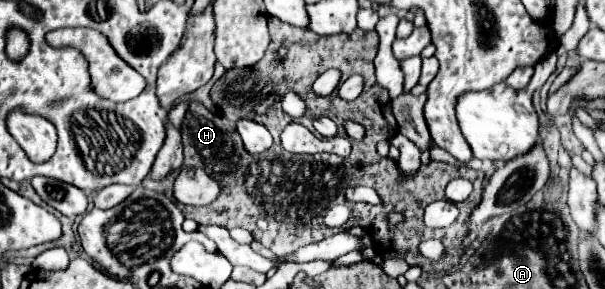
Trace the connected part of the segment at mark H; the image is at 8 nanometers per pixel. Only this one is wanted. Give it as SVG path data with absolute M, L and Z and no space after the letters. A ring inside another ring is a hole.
M270 17L268 27L270 27L272 41L270 41L270 47L266 49L262 63L256 63L250 69L242 69L242 75L234 75L232 71L228 71L224 77L220 77L214 83L212 93L210 93L212 103L214 103L212 111L206 109L198 101L190 103L190 107L186 111L186 117L182 123L184 165L186 167L202 167L214 179L220 179L222 193L220 193L220 199L209 206L194 207L177 203L176 205L183 211L185 218L193 219L200 225L216 224L226 227L226 229L244 227L254 235L256 241L260 241L264 247L268 247L274 255L292 253L298 247L304 247L308 243L324 239L326 235L360 225L366 229L366 233L372 235L374 245L376 245L376 249L380 249L382 257L404 259L408 265L422 267L424 273L442 273L442 271L450 271L454 265L458 265L460 257L464 255L464 249L468 247L466 245L466 237L470 233L468 231L468 217L472 215L474 207L478 207L478 203L482 199L484 173L472 171L468 167L456 167L456 165L448 165L448 163L440 163L440 161L430 161L428 165L422 165L418 169L418 173L414 173L412 177L406 179L406 175L402 173L402 169L398 167L396 161L378 155L376 143L380 139L390 139L396 133L396 119L392 115L388 91L384 87L380 87L376 83L376 77L374 77L374 63L372 61L374 61L376 51L378 51L378 33L356 29L350 35L340 33L340 35L320 37L308 29L300 29L300 27L282 23L280 19L274 19L274 17ZM280 47L288 49L288 55L282 59L278 59ZM330 67L336 67L342 71L340 81L346 81L354 73L364 77L364 89L356 101L344 101L336 95L336 91L328 97L318 97L316 93L312 93L312 83L316 81L316 77ZM292 83L298 83L298 95L306 101L306 107L308 107L306 115L300 119L302 125L312 127L312 121L316 117L326 115L340 125L340 133L344 133L344 129L342 129L344 119L354 119L366 127L366 137L362 141L352 141L351 154L348 159L340 159L340 169L332 169L332 167L310 167L310 169L306 169L306 167L272 167L272 157L282 157L280 155L282 151L278 149L280 147L280 133L284 131L284 127L290 121L294 121L290 115L286 115L282 111L282 97L288 91L292 91L292 87L294 87ZM240 119L258 121L272 133L274 145L266 151L266 157L264 155L250 155L244 149L242 139L236 131L236 123ZM460 175L464 179L472 181L474 191L468 197L468 201L456 203L456 207L460 209L460 217L448 229L442 229L440 235L438 233L432 235L432 237L444 237L446 247L454 247L454 243L456 243L456 249L448 249L446 257L442 261L434 263L434 261L424 259L418 251L420 241L424 241L430 235L424 221L422 221L424 207L438 201L438 199L444 199L446 185ZM356 185L372 187L380 195L381 202L378 205L358 203L356 209L352 209L350 219L344 223L344 227L330 229L324 223L326 211L330 207L334 207L336 199L344 199L342 193L346 187L356 187ZM405 210L406 221L404 223L400 223L398 227L388 225L386 215L397 211L404 215ZM260 217L264 217L268 221L266 233L256 229L256 221Z

